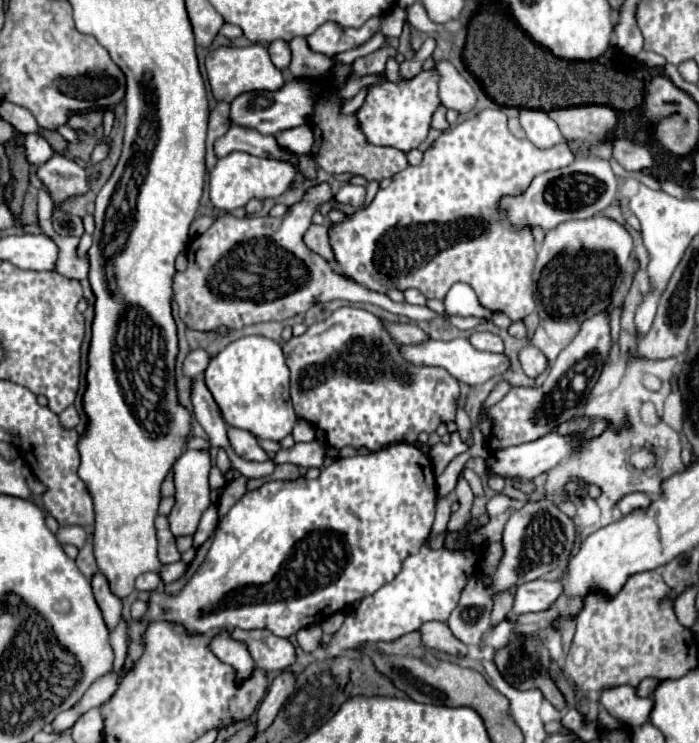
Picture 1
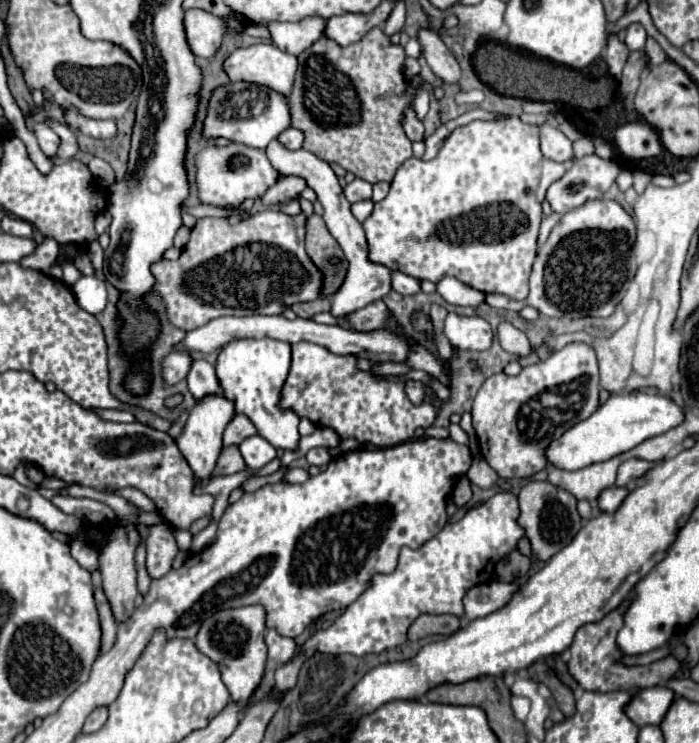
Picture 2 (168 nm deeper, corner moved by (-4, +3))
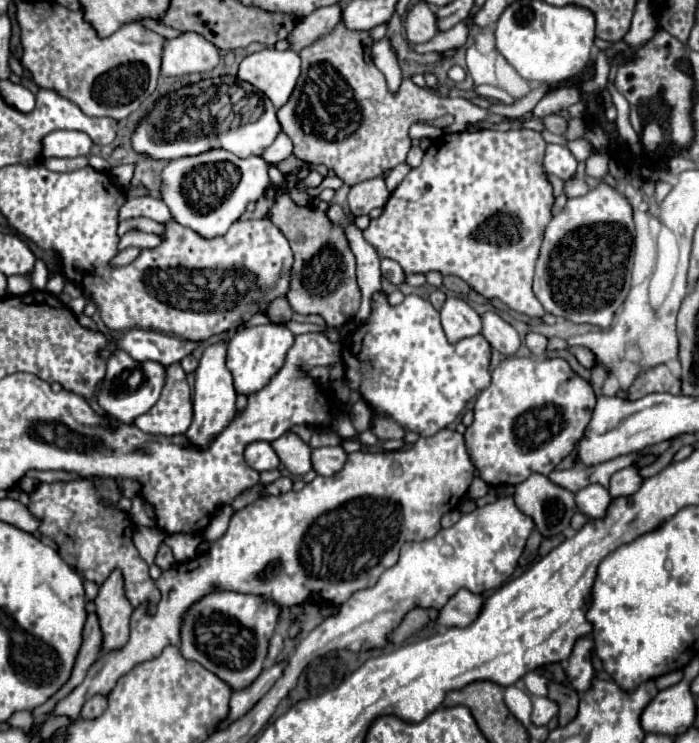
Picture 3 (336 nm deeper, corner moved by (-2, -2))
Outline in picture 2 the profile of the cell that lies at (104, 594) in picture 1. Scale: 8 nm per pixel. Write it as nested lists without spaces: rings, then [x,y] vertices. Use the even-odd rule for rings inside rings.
[[[96,589],[94,599],[96,599],[98,615],[100,615],[100,629],[102,629],[102,641],[100,641],[100,655],[102,655],[102,653],[106,653],[106,651],[114,645],[118,623],[116,623],[116,619],[112,617],[108,599],[104,597],[104,591],[102,591],[102,589]]]

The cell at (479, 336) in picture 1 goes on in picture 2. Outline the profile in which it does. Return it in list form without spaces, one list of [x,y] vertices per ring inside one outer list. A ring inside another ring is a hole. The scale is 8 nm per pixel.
[[[448,313],[444,319],[444,335],[456,349],[484,351],[492,345],[492,327],[482,317]]]

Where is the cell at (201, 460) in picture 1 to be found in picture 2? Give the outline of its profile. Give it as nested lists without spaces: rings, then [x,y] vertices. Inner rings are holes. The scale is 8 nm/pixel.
[[[222,393],[206,395],[202,399],[198,399],[194,409],[188,415],[188,421],[176,443],[178,443],[178,449],[182,451],[182,455],[186,457],[186,461],[190,463],[190,467],[194,469],[196,477],[200,479],[200,485],[206,485],[210,481],[210,473],[212,473],[212,469],[216,465],[216,457],[220,455],[220,449],[222,449],[222,433],[234,415],[236,415],[234,401],[226,399]]]

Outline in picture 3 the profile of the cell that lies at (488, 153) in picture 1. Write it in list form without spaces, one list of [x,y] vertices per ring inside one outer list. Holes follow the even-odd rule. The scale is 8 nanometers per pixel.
[[[526,128],[442,134],[430,142],[422,164],[412,168],[390,194],[382,216],[370,220],[364,238],[382,258],[396,260],[406,274],[436,270],[442,276],[458,276],[482,296],[498,298],[520,314],[540,318],[544,316],[544,308],[532,294],[532,276],[554,202],[552,184],[542,168],[544,148],[546,142],[542,134]]]

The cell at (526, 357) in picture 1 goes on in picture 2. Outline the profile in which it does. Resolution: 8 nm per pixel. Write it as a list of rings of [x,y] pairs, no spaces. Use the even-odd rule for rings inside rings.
[[[502,321],[498,325],[496,335],[498,335],[498,341],[500,341],[502,349],[508,351],[508,353],[512,353],[514,357],[526,357],[526,355],[530,355],[530,343],[528,343],[526,335],[520,329],[516,329],[512,323]]]

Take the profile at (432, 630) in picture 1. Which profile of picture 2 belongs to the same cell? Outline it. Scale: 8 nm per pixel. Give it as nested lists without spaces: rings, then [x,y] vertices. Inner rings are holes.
[[[420,615],[408,629],[408,639],[418,641],[426,635],[444,635],[452,633],[452,629],[460,629],[460,619],[456,615]]]

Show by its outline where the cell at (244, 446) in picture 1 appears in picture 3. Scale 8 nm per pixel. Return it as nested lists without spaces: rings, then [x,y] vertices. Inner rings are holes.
[[[252,442],[244,450],[244,458],[246,458],[248,466],[252,466],[256,472],[274,470],[280,464],[276,452],[272,450],[272,446],[268,442]]]

